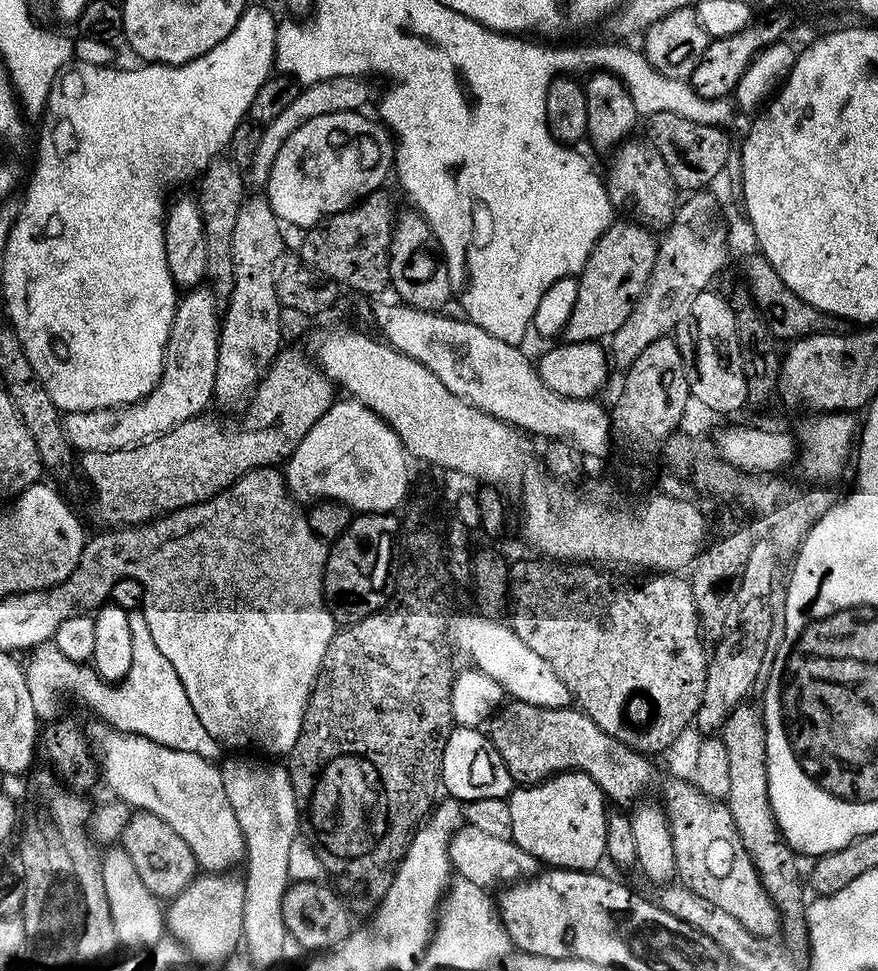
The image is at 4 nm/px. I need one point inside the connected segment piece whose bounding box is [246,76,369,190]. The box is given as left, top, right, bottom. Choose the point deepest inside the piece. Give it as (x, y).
(342, 93)

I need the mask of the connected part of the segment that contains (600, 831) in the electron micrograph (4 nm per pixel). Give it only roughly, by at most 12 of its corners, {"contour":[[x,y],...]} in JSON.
{"contour":[[585,772],[513,787],[512,838],[553,868],[607,852],[606,797]]}

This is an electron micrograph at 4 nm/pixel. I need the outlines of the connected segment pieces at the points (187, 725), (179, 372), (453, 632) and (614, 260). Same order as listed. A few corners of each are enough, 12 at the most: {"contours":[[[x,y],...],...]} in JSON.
{"contours":[[[129,609],[134,654],[117,684],[52,640],[24,673],[37,719],[66,692],[109,727],[217,761],[143,609]],[[179,297],[162,374],[137,404],[69,412],[77,453],[134,450],[216,394],[221,313]],[[455,615],[449,639],[511,698],[565,708],[550,662],[511,625]],[[614,222],[578,273],[562,333],[604,342],[630,318],[658,240]]]}

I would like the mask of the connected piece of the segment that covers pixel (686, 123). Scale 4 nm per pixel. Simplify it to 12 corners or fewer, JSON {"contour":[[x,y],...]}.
{"contour":[[651,113],[646,140],[677,189],[707,189],[734,144],[723,127]]}

